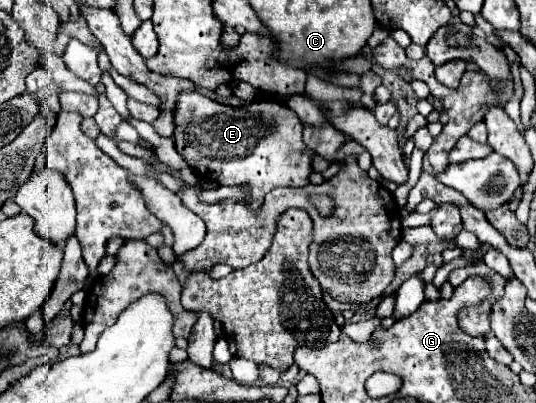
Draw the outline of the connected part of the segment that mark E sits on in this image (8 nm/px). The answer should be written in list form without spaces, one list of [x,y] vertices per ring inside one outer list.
[[[196,90],[178,94],[174,106],[174,144],[178,154],[198,174],[216,180],[220,186],[246,186],[252,200],[278,186],[306,186],[312,172],[310,160],[316,156],[302,142],[300,118],[286,104],[262,98],[232,108]]]

